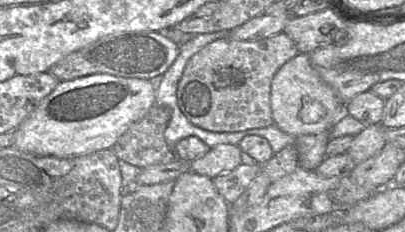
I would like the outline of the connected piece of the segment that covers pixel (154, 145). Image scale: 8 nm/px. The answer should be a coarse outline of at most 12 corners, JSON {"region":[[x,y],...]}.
{"region":[[154,104],[111,147],[146,168],[180,160],[164,138],[168,106]]}

